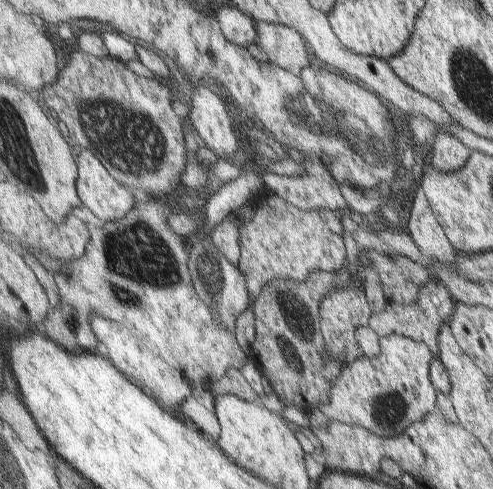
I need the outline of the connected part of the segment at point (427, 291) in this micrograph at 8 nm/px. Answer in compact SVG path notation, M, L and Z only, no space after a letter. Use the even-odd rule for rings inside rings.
M433 279L422 286L420 298L411 305L386 301L385 311L381 313L371 312L369 327L380 337L397 334L410 338L416 342L426 343L429 350L439 360L439 332L449 323L456 313L456 302L444 283Z

